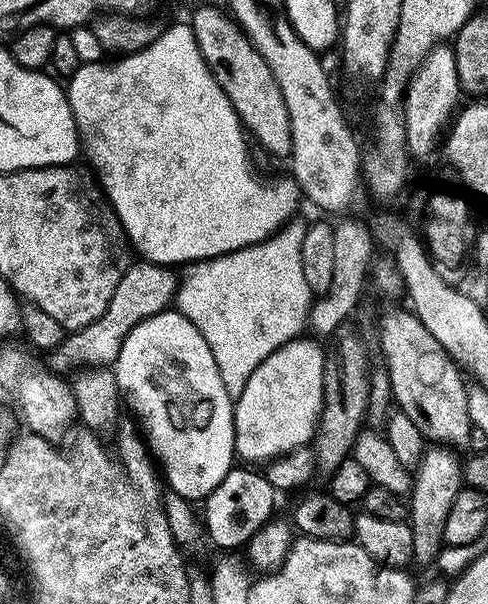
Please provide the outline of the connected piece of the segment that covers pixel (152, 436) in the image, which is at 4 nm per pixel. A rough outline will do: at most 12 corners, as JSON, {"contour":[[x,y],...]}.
{"contour":[[184,314],[144,319],[119,390],[180,496],[236,465],[235,402]]}

